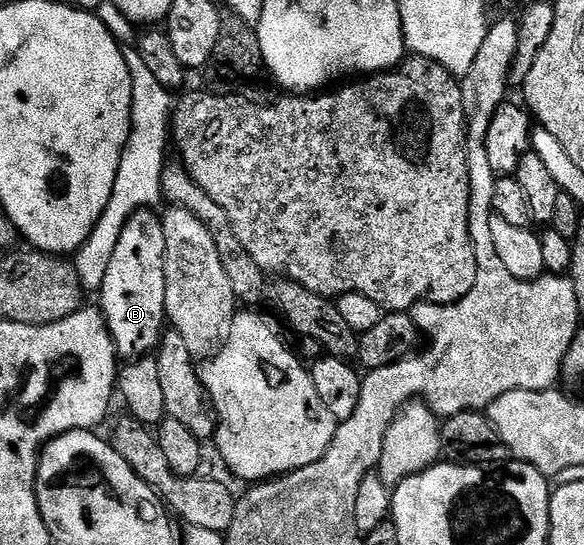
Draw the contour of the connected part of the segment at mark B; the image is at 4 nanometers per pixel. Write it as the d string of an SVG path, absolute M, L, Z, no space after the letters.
M153 209L138 210L124 224L116 252L108 263L108 272L100 291L100 309L122 360L145 358L157 351L164 333L166 285L164 284L164 228Z

